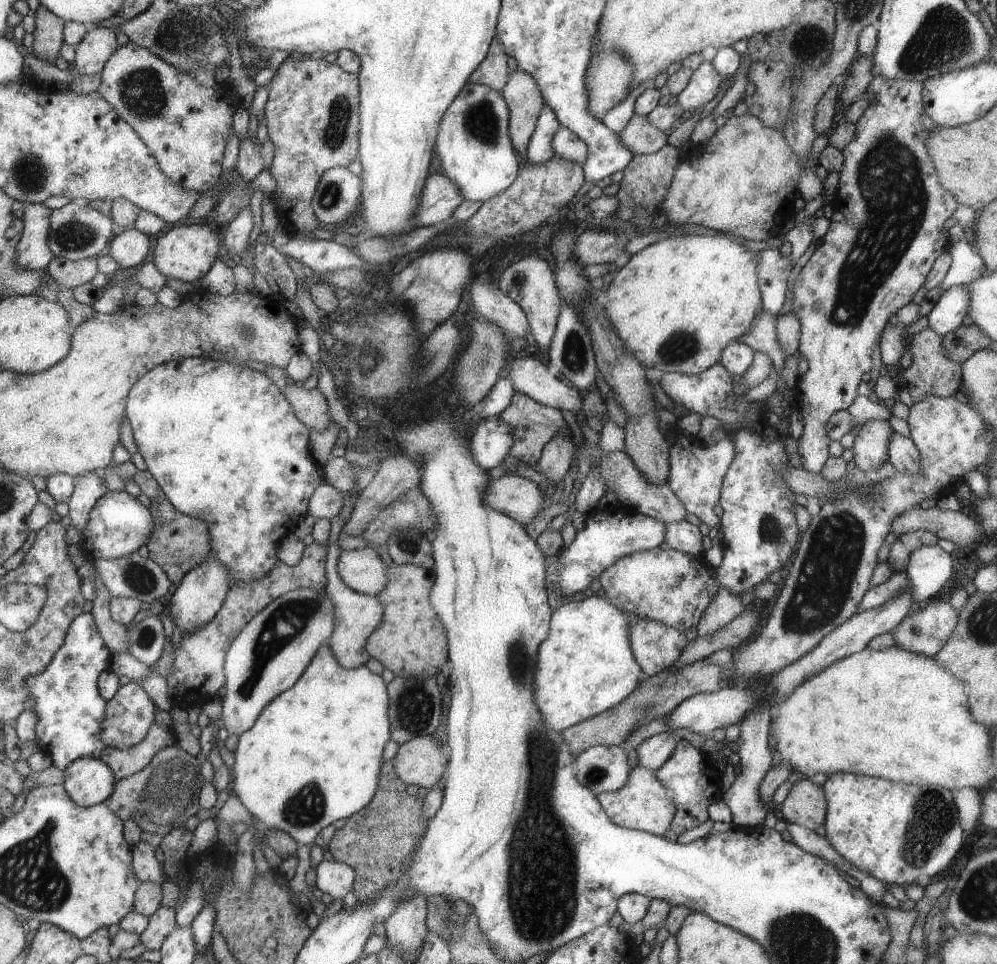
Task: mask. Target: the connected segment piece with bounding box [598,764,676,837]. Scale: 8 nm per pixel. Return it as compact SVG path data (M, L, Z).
M641 764L634 766L631 770L625 786L615 792L598 793L598 799L615 824L660 837L670 828L676 812L672 792L656 779L653 769L648 769Z

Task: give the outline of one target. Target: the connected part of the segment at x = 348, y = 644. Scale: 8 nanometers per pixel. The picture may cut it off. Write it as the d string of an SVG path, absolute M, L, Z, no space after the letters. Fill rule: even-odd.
M340 514L329 519L330 530L327 538L327 552L326 552L326 586L323 590L326 595L332 600L334 606L334 630L327 640L329 648L331 648L332 655L339 666L350 669L364 666L369 658L367 648L368 637L375 632L376 628L383 620L384 606L382 602L373 595L364 595L363 593L355 592L350 589L338 575L336 564L341 547L338 544L338 534L345 518Z

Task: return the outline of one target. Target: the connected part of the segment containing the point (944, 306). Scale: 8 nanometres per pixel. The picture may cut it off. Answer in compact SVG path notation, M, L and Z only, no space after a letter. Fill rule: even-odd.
M963 285L945 289L927 315L928 326L943 336L957 328L968 314L970 294Z

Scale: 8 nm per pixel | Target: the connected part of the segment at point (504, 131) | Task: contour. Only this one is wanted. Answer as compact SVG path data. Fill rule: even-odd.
M467 80L442 116L435 152L448 176L468 201L486 201L506 190L521 165L510 139L509 108L501 92Z

